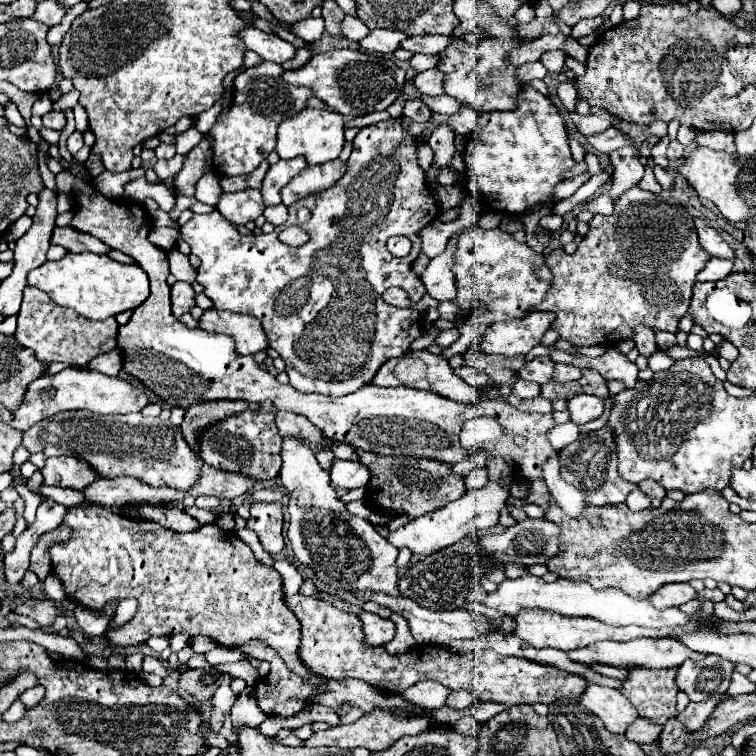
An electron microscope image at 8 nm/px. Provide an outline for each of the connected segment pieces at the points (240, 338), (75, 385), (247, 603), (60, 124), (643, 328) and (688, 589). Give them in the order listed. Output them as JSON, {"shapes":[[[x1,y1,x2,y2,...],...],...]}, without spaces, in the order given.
{"shapes":[[[207,309,199,321,199,327,203,331,223,333,233,337,237,353,241,355,255,355,257,351,267,347,267,335,261,327,261,321,245,313]],[[65,369,57,375,45,375,37,381,33,381,27,389,23,405,13,413,13,421,9,423,13,429,29,429,33,423,41,421,47,415,53,415,57,411,69,411,69,409,87,409,93,413,135,413,141,411,149,403,145,391,131,385,129,381,121,377,109,377,101,375,99,371,77,371,77,369]],[[79,505,79,507,71,507,69,511,67,511,67,515,65,515,65,523,69,525,69,527,73,527,73,537,69,539,69,541,65,541,65,543,61,543,61,545,53,545,51,547,51,561,53,561,53,573,63,581,63,587,65,587,65,593,67,593,67,597,71,599,71,601,75,601,75,603,81,603,83,607,87,607,87,609,101,609,105,603,109,603,109,601,121,601,121,599,125,599,125,597,135,597,137,601,139,601,139,609,137,609,137,613,135,613,135,617,127,623,127,625,123,625,121,629,117,629,117,631,109,631,107,635,109,635,109,641,113,643,113,645,119,645,119,647,127,647,127,645,139,645,139,643,145,643,149,637,153,637,153,635,167,635,167,637,171,637,171,635,175,635,175,633,187,633,187,635,191,635,191,637,195,637,195,635,207,635,207,637,211,637,213,641,217,641,217,643,221,643,221,645,225,645,225,647,239,647,241,643,245,643,245,641,249,641,249,639,263,639,263,641,267,641,279,655,281,655,281,659,285,661,285,665,287,665,287,669,289,671,293,671,293,673,297,673,297,675,301,675,301,677,311,677,313,681,317,681,317,677,315,675,309,675,309,671,307,671,307,667,301,663,301,659,297,657,297,643,299,643,299,639,301,639,301,625,297,623,297,617,285,607,285,603,283,603,283,581,281,581,281,575,273,569,273,567,263,567,261,563,257,563,255,559,253,559,253,553,249,551,249,547,245,547,245,543,241,545,239,543,239,539,233,535,233,531,231,533,225,533,225,531,221,531,217,525,203,525,203,527,199,527,197,531,191,531,191,533,185,533,185,535,177,535,177,533,173,533,173,531,165,531,165,527,157,527,157,523,151,523,151,521,143,521,143,519,129,519,129,517,125,517,125,515,121,515,121,513,111,513,111,511,107,511,107,509,103,509,103,507,99,507,99,505]],[[49,111,47,115,43,115,43,125,47,129,55,129,61,131,65,127,65,115,61,111]],[[637,325,635,327,635,335,633,335,633,341,635,341,635,347,639,349,639,353,643,357,649,357,655,353,655,331,647,325]],[[673,583,659,587,651,597,651,605,655,609,665,609,665,607,679,607,695,597,695,589,689,583]]]}

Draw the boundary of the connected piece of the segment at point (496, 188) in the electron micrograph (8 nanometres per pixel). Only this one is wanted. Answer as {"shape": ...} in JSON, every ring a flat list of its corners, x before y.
{"shape":[[523,87,517,93,517,107,513,111,491,111,479,115,477,129,469,139,469,145,463,153,467,163,467,177,479,187,489,205,495,211,507,211,511,215,521,215,533,205,553,205,553,187,561,181,563,171,571,169,575,163,571,159,567,129,563,117,559,115,553,101,533,87]]}

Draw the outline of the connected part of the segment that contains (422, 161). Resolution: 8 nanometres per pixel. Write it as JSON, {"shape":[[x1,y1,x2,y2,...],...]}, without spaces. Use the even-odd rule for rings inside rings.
{"shape":[[417,145,417,161,419,161,419,167,423,169,423,173,427,175,431,163,433,163,433,151,429,145]]}

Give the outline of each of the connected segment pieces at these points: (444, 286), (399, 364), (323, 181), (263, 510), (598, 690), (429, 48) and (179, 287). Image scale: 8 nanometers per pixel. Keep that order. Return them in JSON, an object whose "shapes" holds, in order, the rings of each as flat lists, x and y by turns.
{"shapes":[[[451,239,451,245,429,261,427,269,421,275,421,281,427,289,427,293,435,301,451,301,455,297,455,275,451,271,453,267,453,249,457,249,457,239]],[[421,349,417,353,407,353,407,355,401,355,397,359,385,361,381,365,379,373,373,377,371,383,373,385,385,385,385,387,407,385,407,387,413,387,413,389,421,389,421,391,431,391,431,393,437,393,437,395,445,395,445,399,453,399,453,401,463,404,476,404,480,400,478,390,467,385,463,379,459,379,443,357,431,355,425,349]],[[335,159,329,163,323,163,321,167,305,167,297,177,293,177,282,189,282,203,289,207,293,201,299,201,303,197,321,193,337,183,345,175,345,161]],[[253,503,251,517,247,519,247,527,257,533,263,549,271,555,277,555,283,549,283,509,281,503]],[[589,683,581,703,605,723,607,731,617,735,625,735,627,727,637,719,637,709,621,691,597,683]],[[419,35,419,37,409,37,405,43,401,43,403,49,411,53,427,53,427,55,439,55,443,53,451,43,451,37,441,37,441,35]],[[175,283,171,287,171,307,175,317,181,317,195,307,195,291,189,283]]]}

